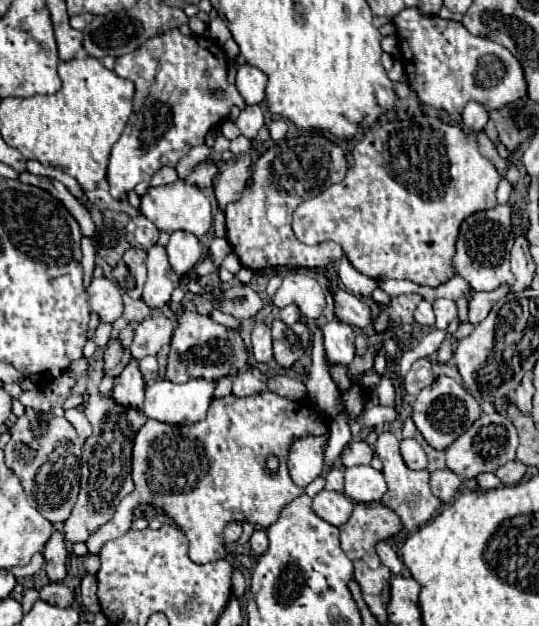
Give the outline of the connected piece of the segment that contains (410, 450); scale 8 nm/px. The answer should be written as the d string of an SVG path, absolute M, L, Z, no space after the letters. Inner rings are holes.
M415 438L401 440L401 456L411 470L425 470L427 468L427 456Z

